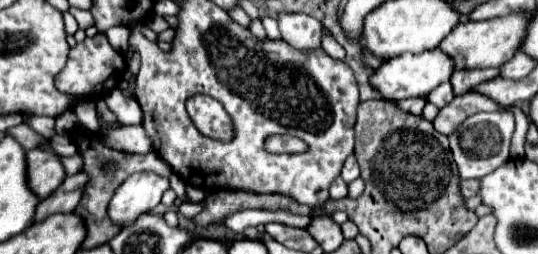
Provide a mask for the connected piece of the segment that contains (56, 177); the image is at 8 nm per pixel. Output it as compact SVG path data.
M30 150L28 152L28 184L40 198L48 198L66 178L66 170L60 158L52 150Z

